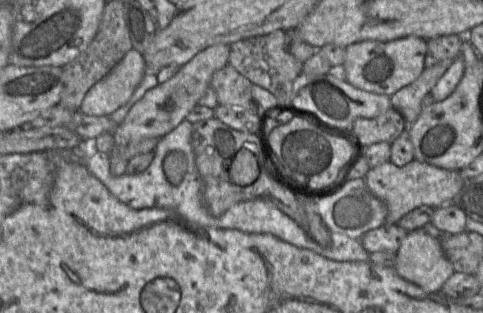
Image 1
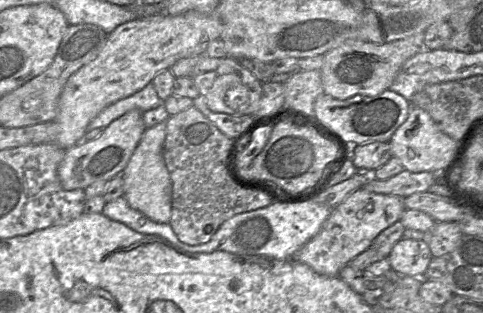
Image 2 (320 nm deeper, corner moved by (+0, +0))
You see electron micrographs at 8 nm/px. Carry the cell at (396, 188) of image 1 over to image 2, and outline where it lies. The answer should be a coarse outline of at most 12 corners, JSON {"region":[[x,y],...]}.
{"region":[[355,190],[288,259],[338,276],[406,210]]}

